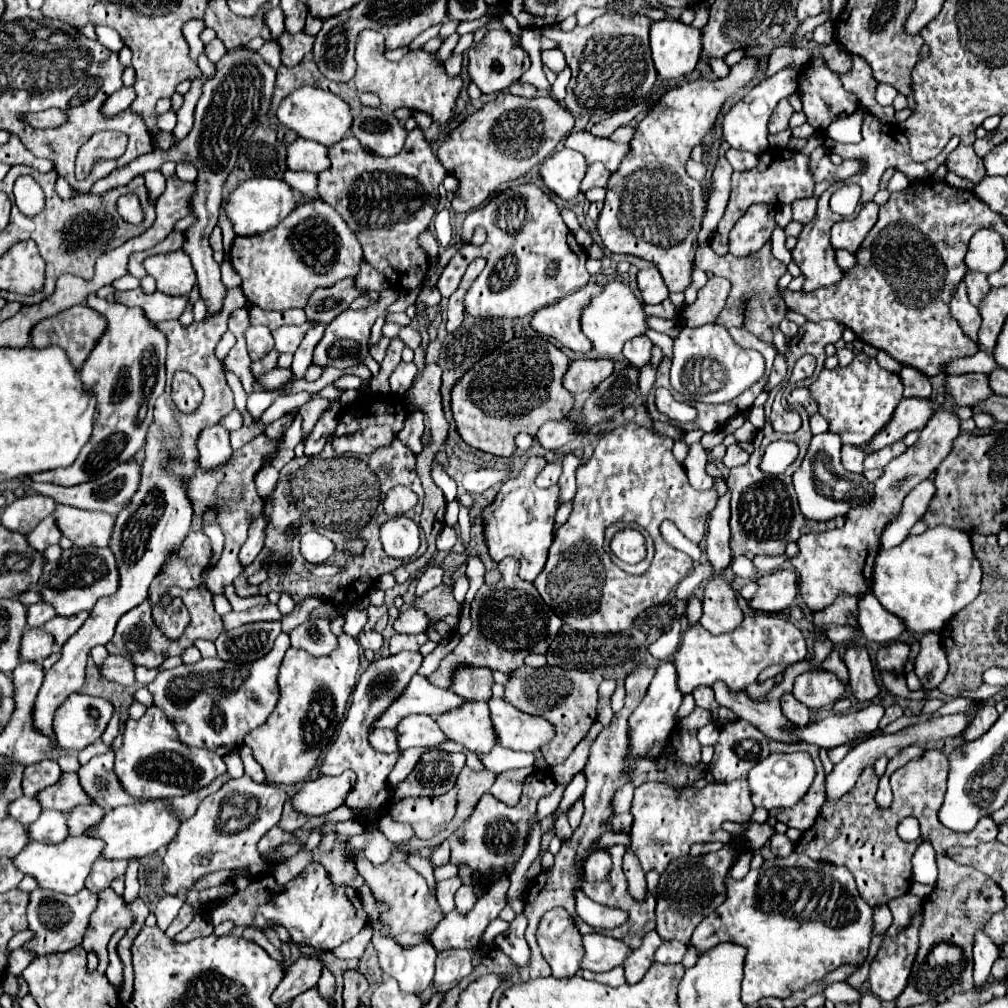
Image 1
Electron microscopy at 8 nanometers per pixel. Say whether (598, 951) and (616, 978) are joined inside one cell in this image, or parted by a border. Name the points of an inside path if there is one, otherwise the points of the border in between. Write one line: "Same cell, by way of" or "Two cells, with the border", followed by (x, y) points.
Two cells, with the border (580, 971), (590, 970), (591, 972), (601, 973), (608, 972), (613, 968), (622, 966)

